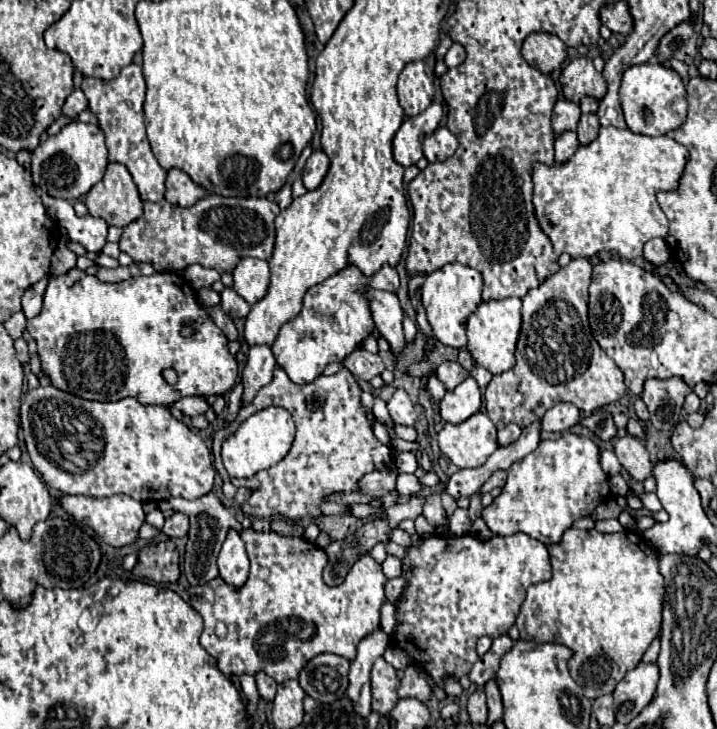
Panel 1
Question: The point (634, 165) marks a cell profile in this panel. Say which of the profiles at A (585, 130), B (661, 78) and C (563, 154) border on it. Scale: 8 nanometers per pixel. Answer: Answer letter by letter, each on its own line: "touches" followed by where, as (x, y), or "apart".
A: touches (593, 140)
B: touches (646, 134)
C: touches (568, 159)

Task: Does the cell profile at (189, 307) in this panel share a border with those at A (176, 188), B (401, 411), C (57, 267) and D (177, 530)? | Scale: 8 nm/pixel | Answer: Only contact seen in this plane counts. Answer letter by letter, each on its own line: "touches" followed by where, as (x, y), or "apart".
A: apart
B: apart
C: touches (64, 273)
D: apart

